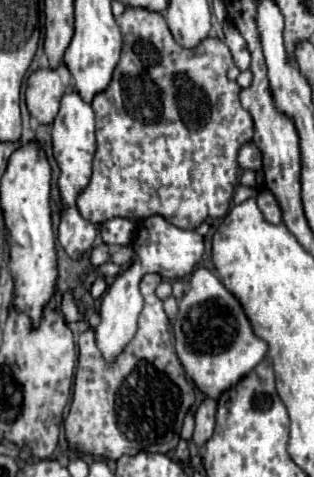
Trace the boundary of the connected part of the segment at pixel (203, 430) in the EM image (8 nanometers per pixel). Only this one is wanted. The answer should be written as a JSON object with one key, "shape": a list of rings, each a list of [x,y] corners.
{"shape":[[[206,398],[196,410],[196,428],[194,428],[194,438],[192,438],[196,446],[202,446],[212,436],[214,418],[216,418],[216,400]]]}

